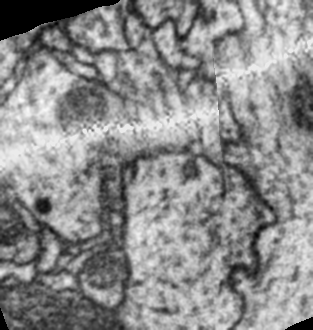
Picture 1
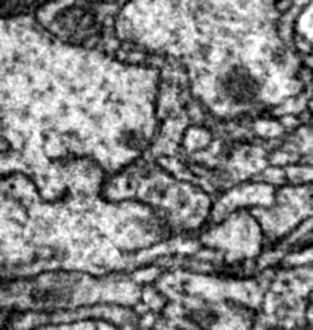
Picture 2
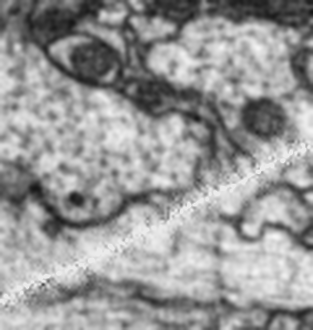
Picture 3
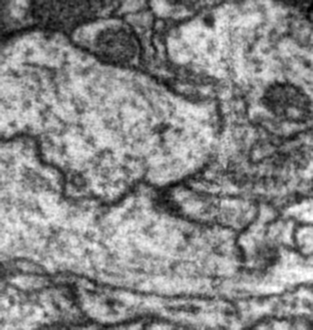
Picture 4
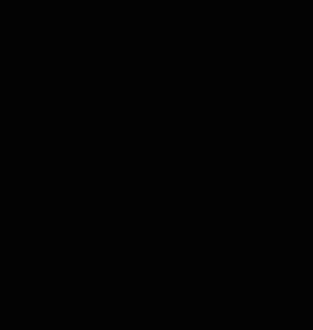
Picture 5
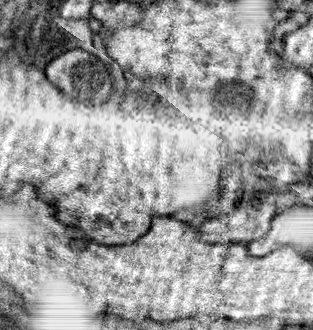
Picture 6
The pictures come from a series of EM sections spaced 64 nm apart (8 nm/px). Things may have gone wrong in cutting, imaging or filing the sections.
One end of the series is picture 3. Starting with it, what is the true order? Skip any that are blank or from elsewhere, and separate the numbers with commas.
3, 6, 4, 1, 2

